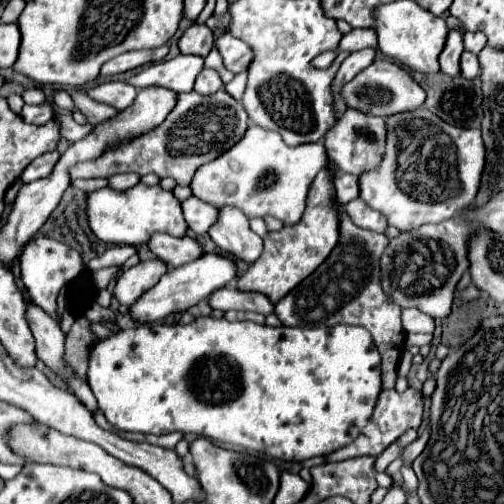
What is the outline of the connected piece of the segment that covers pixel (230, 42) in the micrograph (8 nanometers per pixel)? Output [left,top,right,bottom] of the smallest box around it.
[216,33,252,73]

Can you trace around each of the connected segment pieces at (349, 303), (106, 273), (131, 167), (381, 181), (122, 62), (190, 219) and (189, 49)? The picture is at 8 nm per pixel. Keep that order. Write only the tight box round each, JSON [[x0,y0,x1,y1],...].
[[274,203,406,389],[91,267,120,289],[72,89,248,185],[360,109,484,231],[100,45,168,77],[182,195,218,235],[178,23,214,57]]

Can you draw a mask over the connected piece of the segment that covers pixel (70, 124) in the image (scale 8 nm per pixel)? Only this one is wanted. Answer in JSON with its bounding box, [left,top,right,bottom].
[54,113,92,141]

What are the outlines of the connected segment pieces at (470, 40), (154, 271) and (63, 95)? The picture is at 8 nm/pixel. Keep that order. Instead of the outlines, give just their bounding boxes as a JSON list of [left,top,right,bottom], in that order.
[[464,31,486,53],[114,259,168,305],[54,91,72,111]]

